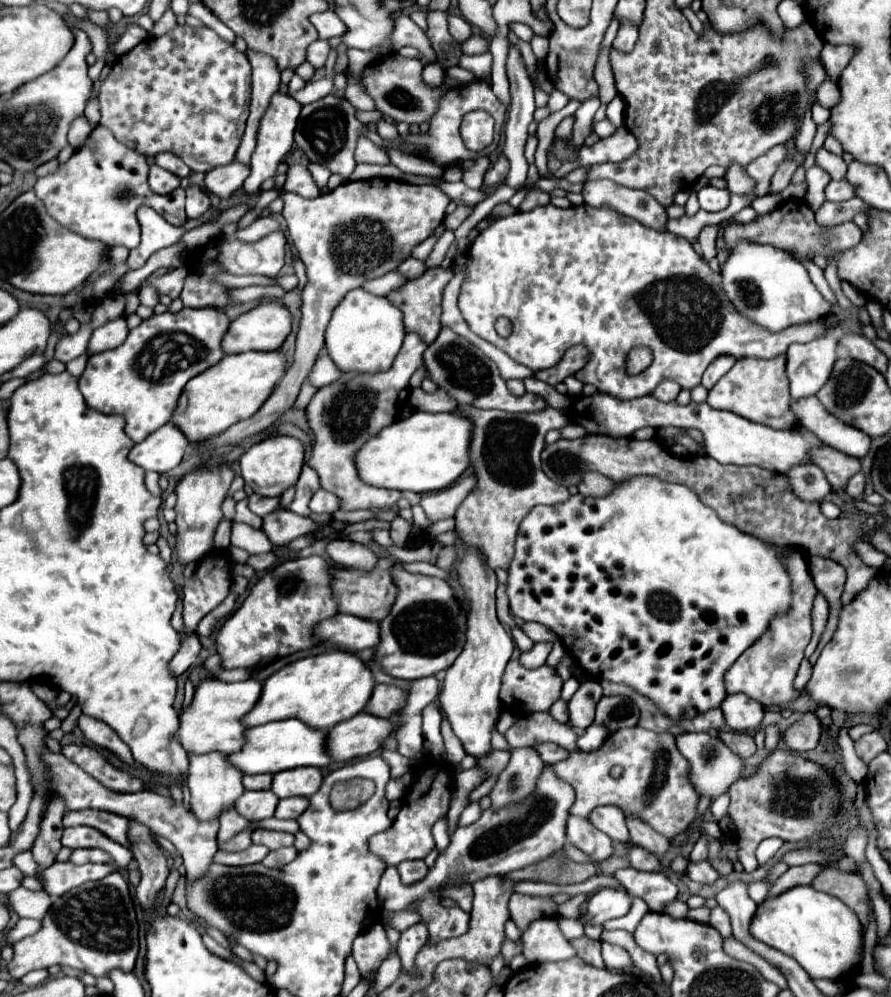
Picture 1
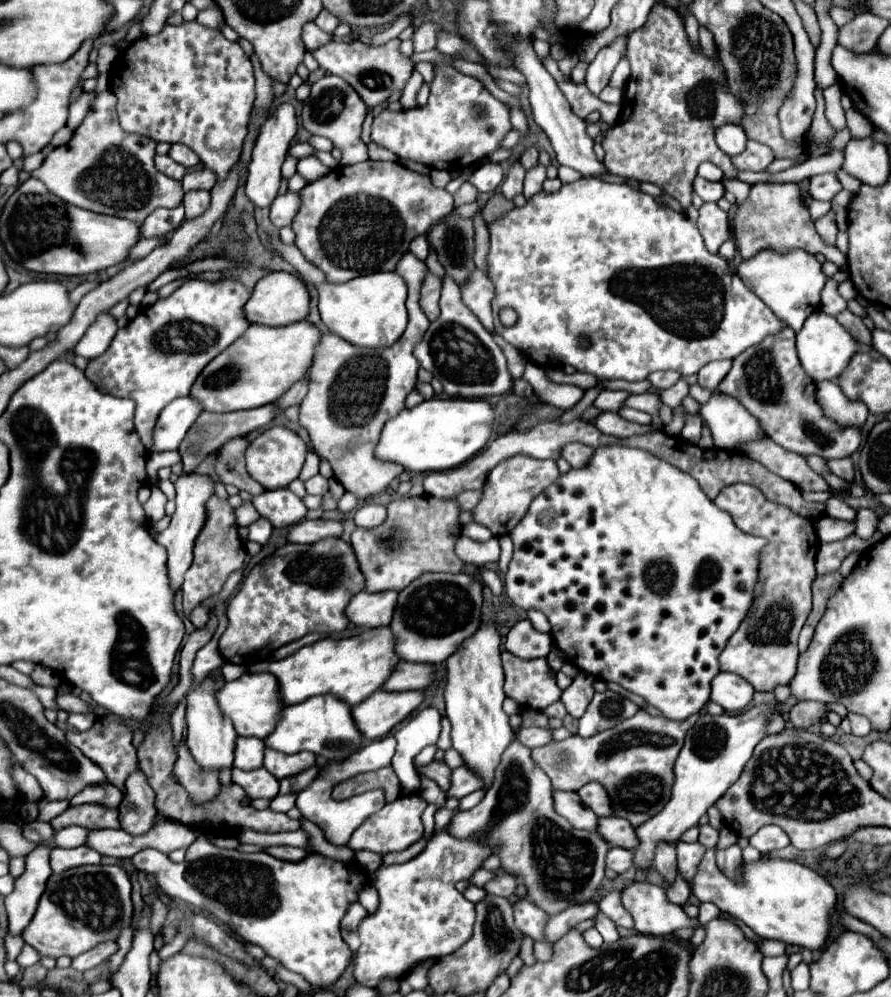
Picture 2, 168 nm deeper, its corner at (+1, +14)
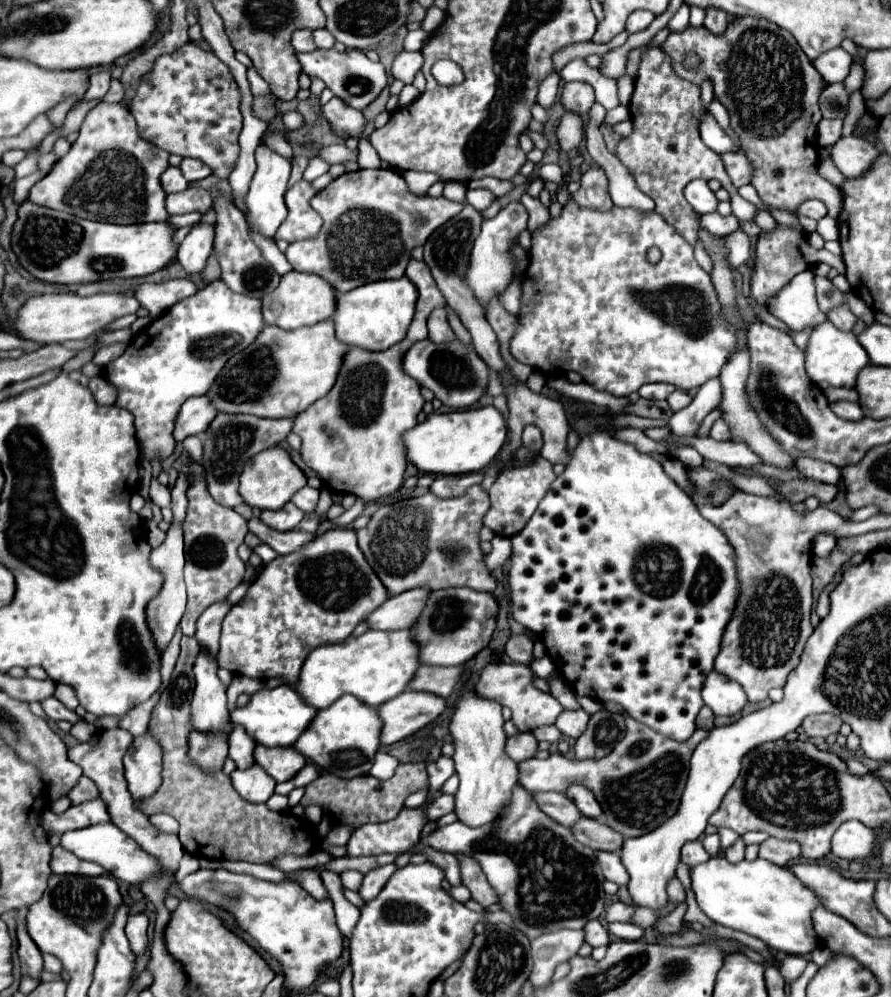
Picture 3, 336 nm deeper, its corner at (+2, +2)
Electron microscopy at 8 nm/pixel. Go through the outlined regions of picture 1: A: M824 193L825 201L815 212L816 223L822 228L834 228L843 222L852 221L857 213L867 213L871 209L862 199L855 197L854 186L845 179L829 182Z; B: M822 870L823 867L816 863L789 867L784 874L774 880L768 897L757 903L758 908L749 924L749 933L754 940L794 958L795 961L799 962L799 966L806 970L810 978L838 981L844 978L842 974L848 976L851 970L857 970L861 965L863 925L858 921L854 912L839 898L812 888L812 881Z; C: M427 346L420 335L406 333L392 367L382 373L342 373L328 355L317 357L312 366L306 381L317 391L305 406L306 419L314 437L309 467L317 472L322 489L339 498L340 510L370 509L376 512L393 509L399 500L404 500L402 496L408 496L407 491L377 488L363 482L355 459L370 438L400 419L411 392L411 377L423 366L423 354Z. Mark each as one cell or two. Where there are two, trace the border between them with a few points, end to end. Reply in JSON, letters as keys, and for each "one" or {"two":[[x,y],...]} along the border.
{"A":{"two":[[854,197],[852,196],[844,201],[825,201]]},"B":{"two":[[810,885],[794,885],[776,896],[768,897]]},"C":{"two":[[342,373],[336,380],[317,389]]}}

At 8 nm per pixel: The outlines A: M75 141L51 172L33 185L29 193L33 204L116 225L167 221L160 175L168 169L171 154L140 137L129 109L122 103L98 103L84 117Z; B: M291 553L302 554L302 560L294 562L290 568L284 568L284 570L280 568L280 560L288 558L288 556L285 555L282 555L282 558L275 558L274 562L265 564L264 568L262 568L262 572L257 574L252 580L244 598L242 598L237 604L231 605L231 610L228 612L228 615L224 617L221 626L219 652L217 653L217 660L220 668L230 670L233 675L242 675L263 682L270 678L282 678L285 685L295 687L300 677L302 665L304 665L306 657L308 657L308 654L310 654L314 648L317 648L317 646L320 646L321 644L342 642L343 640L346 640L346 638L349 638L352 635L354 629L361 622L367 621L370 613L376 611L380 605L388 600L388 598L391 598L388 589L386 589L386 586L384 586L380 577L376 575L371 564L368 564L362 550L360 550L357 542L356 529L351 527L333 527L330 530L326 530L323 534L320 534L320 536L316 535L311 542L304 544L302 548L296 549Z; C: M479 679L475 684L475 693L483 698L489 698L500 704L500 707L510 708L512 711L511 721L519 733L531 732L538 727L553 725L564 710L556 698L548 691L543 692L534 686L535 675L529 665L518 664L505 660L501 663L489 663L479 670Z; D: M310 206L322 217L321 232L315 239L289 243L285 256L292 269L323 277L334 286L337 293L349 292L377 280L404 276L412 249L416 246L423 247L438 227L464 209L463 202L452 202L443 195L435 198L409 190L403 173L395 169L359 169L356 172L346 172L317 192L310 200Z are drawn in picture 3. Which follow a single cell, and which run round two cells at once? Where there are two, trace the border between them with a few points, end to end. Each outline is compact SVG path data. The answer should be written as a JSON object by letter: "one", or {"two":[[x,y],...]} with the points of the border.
{"A":"one","B":"one","C":"one","D":"one"}

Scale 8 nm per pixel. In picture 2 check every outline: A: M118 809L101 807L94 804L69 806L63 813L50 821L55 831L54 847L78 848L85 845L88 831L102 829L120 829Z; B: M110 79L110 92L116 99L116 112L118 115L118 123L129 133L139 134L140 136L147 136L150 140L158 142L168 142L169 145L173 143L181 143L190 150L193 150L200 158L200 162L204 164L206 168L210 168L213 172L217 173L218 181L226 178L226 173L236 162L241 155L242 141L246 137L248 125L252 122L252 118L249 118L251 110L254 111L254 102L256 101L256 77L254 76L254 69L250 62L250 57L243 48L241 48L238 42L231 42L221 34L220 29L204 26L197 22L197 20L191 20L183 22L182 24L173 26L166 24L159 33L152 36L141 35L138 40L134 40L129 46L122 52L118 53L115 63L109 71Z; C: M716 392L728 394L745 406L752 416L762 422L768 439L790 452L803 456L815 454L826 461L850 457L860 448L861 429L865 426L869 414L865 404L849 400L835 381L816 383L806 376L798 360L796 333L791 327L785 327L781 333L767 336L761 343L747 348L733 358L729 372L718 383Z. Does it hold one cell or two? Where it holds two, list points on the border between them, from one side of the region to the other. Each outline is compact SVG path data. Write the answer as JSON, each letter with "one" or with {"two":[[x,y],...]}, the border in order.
{"A":{"two":[[88,830],[79,826],[66,826],[55,831]]},"B":"one","C":{"two":[[816,383],[815,398],[820,410],[829,419],[838,424],[854,426],[860,429]]}}

